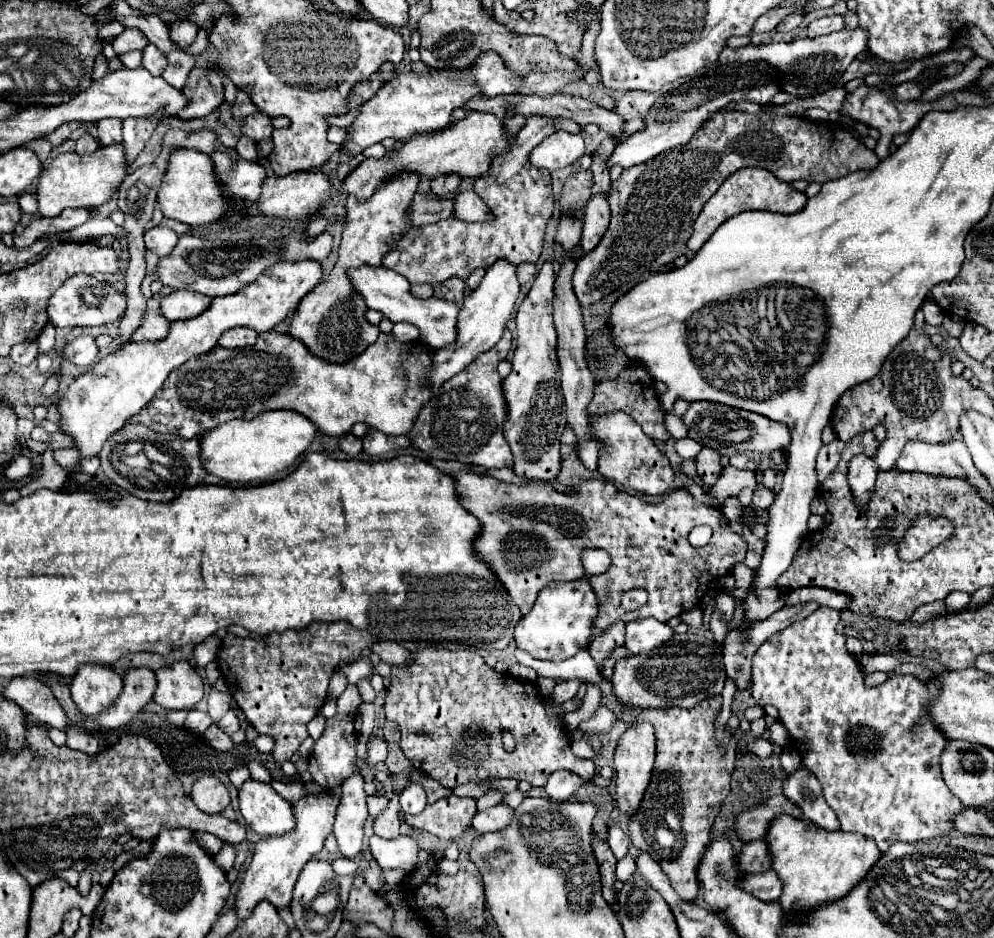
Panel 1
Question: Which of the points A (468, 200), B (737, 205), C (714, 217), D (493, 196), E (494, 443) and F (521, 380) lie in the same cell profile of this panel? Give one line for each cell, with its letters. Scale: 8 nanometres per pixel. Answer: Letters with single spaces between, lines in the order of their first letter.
A
B C
D
E
F

